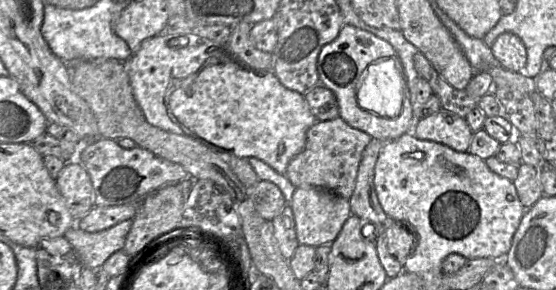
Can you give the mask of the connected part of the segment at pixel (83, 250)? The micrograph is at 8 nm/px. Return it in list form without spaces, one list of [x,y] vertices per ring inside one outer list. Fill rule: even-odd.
[[[127,219],[102,231],[87,232],[80,229],[75,222],[64,236],[79,256],[83,266],[95,269],[114,252],[123,249],[132,223],[133,219]]]

